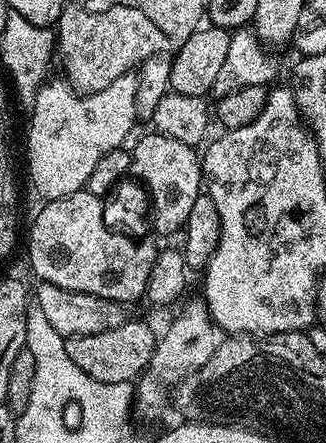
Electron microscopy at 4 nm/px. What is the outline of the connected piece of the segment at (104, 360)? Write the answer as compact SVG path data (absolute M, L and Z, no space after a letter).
M126 320L118 328L110 328L106 332L65 338L64 351L74 364L78 364L78 368L82 368L82 372L94 376L94 380L102 380L102 384L118 384L139 379L148 368L157 341L157 331L152 331L146 323Z

